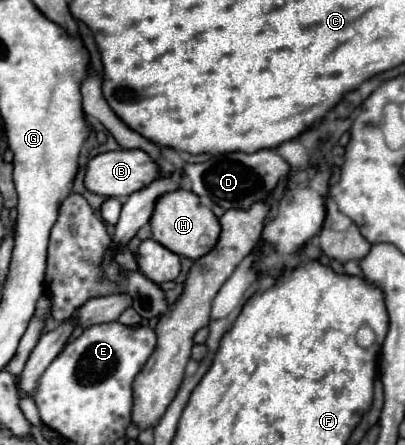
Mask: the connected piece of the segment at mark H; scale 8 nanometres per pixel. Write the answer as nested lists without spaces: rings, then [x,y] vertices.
[[[175,189],[175,191],[161,195],[155,201],[155,209],[153,209],[149,223],[151,223],[153,239],[157,243],[161,243],[163,247],[171,249],[173,253],[177,253],[181,257],[189,257],[193,261],[203,257],[205,253],[209,253],[215,247],[219,233],[221,233],[219,221],[213,215],[213,211],[209,207],[201,205],[201,201],[199,201],[199,197],[195,197],[195,193],[185,191],[185,189]]]

